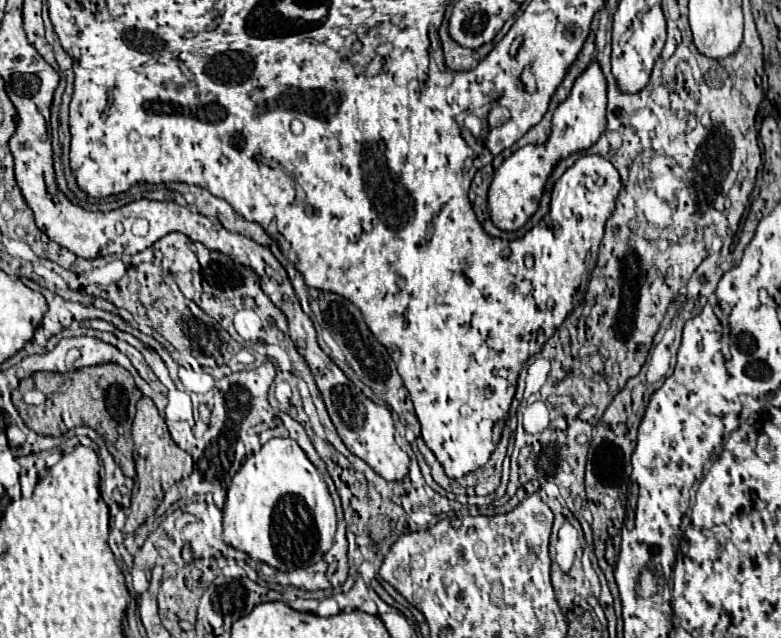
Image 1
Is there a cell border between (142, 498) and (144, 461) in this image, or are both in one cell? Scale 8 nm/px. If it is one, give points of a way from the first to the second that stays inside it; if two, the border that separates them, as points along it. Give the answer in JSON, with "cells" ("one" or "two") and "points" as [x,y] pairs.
{"cells":"one","points":[[143,479]]}

